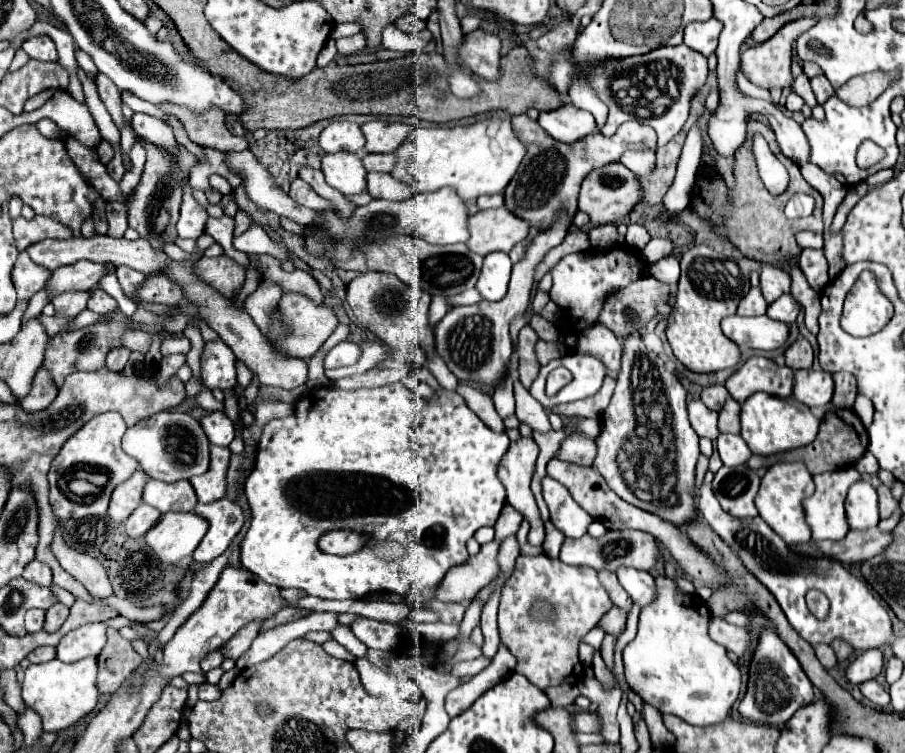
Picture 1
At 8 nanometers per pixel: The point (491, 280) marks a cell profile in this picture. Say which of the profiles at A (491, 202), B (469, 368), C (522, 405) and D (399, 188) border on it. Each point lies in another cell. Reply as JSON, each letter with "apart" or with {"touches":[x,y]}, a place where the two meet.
{"A":"apart","B":{"touches":[506,291]},"C":"apart","D":"apart"}

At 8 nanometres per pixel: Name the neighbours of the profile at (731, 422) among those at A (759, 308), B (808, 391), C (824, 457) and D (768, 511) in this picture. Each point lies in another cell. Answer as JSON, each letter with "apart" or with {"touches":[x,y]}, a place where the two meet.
{"A":"apart","B":"apart","C":"apart","D":"apart"}

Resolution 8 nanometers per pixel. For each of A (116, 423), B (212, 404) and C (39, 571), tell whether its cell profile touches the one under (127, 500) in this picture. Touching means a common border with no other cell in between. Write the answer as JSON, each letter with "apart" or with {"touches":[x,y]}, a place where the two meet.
{"A":{"touches":[117,486]},"B":"apart","C":"apart"}

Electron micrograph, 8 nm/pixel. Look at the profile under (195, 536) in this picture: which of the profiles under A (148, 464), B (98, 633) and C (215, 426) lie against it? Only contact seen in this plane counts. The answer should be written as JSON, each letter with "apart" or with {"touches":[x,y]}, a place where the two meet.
{"A":"apart","B":"apart","C":"apart"}

